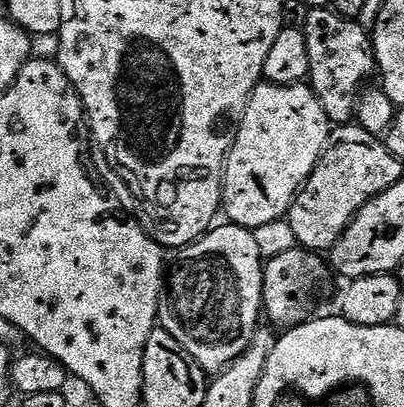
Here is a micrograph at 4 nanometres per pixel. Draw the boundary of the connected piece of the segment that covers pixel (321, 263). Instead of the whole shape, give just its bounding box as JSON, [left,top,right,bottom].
[262,248,336,332]

